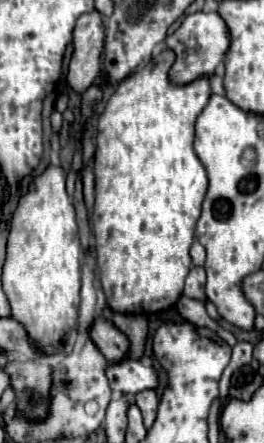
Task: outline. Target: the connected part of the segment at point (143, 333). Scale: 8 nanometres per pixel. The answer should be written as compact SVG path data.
M106 307L106 317L130 339L130 359L142 359L148 339L148 319L144 315L120 315Z

